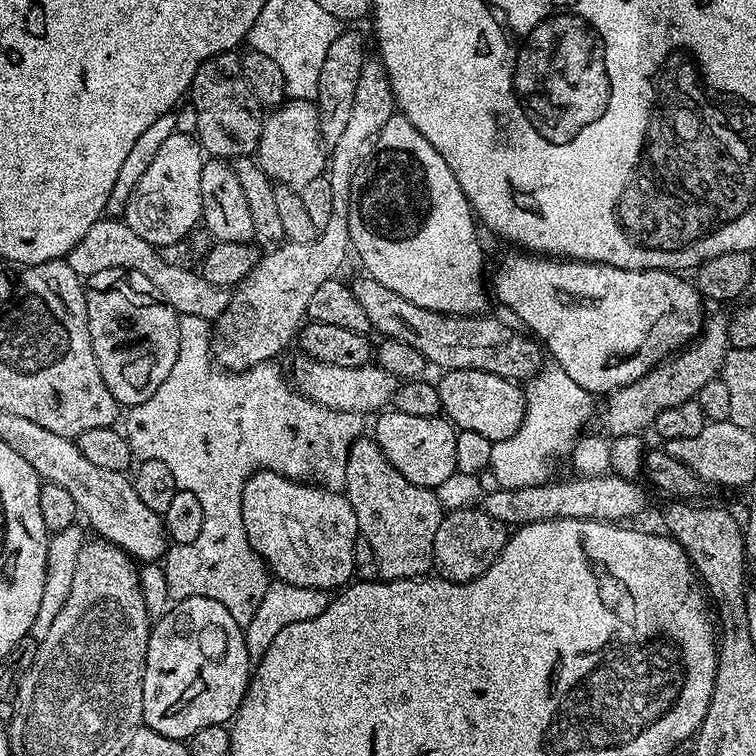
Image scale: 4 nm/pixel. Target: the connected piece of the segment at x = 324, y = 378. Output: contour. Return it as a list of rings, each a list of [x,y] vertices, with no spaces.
[[[300,354],[290,368],[290,376],[296,390],[314,402],[339,412],[359,412],[361,414],[379,413],[387,409],[392,402],[392,395],[398,387],[397,377],[387,373],[375,363],[361,368],[350,366],[330,366],[326,362],[318,362]]]

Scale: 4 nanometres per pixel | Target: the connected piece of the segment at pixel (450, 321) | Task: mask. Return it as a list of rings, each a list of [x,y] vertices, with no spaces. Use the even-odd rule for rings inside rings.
[[[360,274],[356,281],[351,281],[350,287],[354,298],[358,300],[362,310],[366,312],[366,318],[370,318],[373,329],[380,336],[397,340],[412,346],[422,354],[432,368],[439,370],[486,370],[486,374],[498,374],[507,380],[517,382],[527,382],[533,376],[539,374],[541,368],[546,364],[546,352],[543,347],[531,335],[523,331],[515,332],[508,324],[503,324],[500,320],[491,320],[488,314],[473,314],[470,316],[452,316],[449,312],[435,312],[426,306],[417,306],[406,298],[402,298],[394,290],[386,290],[382,282],[378,282],[373,276]]]

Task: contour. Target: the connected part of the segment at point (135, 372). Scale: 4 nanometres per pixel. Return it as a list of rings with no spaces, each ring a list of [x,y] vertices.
[[[115,268],[114,270],[98,270],[98,274],[87,277],[84,286],[84,297],[86,298],[86,310],[88,311],[88,329],[90,330],[90,342],[92,349],[96,355],[96,361],[100,367],[100,373],[104,379],[104,385],[110,390],[110,394],[114,394],[117,404],[121,406],[131,406],[142,403],[165,381],[166,376],[174,367],[174,358],[178,358],[178,322],[180,316],[176,309],[168,305],[160,298],[159,292],[156,291],[154,282],[150,282],[150,278],[146,278],[146,274],[138,274],[137,272],[129,272],[127,268]]]

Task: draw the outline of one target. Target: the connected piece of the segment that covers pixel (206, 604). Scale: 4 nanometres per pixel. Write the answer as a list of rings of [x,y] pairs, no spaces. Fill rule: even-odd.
[[[191,596],[177,600],[173,608],[151,625],[146,650],[146,666],[142,682],[143,723],[150,730],[171,740],[187,741],[198,730],[215,724],[227,725],[240,709],[248,689],[250,659],[244,641],[244,628],[214,598]]]

